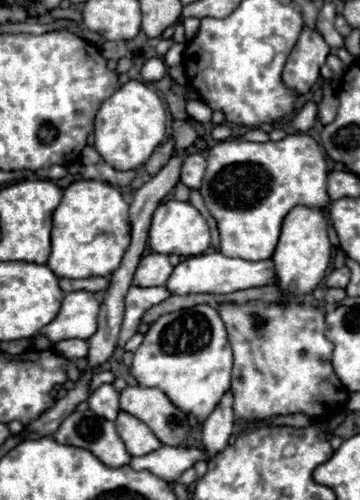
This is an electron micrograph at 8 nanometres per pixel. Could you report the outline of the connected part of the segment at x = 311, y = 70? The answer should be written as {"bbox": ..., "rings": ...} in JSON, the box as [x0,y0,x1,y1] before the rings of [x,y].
{"bbox":[282,27,330,95],"rings":[[[304,27],[296,47],[292,49],[286,61],[282,73],[284,83],[290,89],[296,89],[300,95],[308,93],[310,87],[318,81],[320,67],[324,65],[328,53],[330,53],[330,45],[324,41],[324,37],[318,31]]]}

